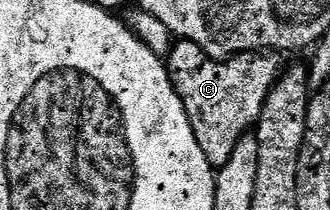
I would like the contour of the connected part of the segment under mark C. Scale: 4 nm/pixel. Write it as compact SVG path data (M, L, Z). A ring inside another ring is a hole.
M177 40L167 57L169 78L175 92L183 100L183 108L191 120L195 140L203 148L203 156L215 168L227 164L235 144L257 125L263 104L277 83L283 69L282 55L277 52L237 54L233 58L208 58L199 44Z

